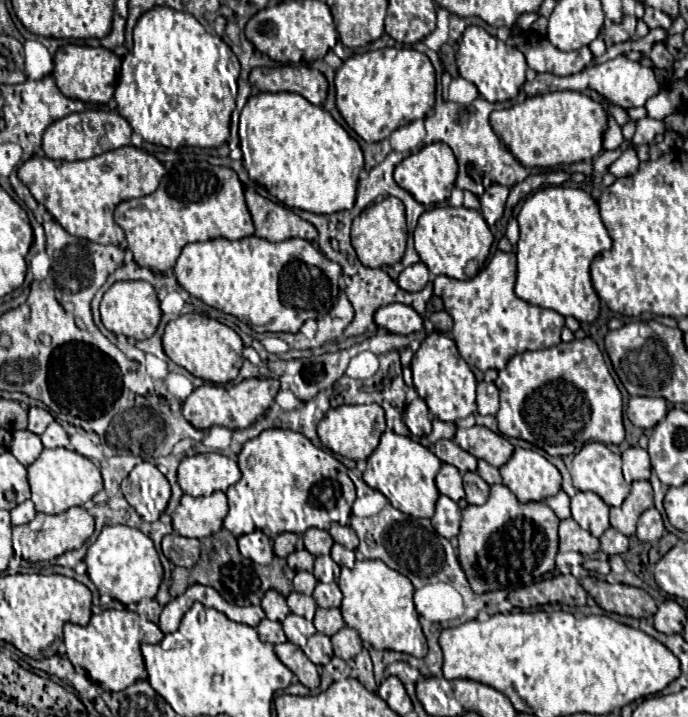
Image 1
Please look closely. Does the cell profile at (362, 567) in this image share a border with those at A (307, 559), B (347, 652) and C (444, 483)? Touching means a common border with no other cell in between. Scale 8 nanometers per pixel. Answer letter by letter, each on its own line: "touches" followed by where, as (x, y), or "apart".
A: apart
B: touches (357, 633)
C: apart

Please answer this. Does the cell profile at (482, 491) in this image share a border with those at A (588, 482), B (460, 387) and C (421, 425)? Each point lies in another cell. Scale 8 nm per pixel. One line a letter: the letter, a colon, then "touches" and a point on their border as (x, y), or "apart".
A: apart
B: apart
C: apart

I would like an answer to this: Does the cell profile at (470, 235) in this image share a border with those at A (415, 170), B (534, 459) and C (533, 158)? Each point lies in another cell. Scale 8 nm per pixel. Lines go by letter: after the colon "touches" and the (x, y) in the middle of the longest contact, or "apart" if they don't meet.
A: touches (434, 205)
B: apart
C: apart

